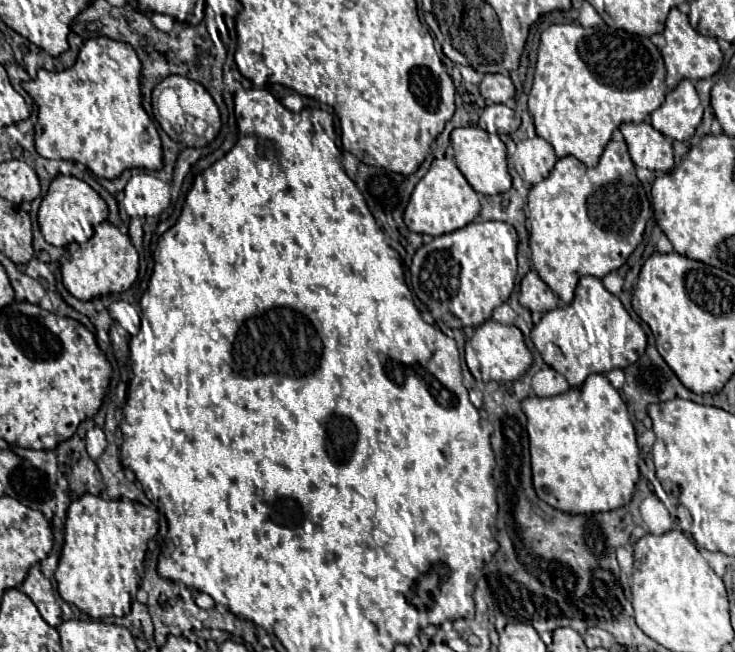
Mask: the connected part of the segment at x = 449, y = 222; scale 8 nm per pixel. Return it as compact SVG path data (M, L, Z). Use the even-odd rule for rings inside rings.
M441 157L431 163L431 169L415 185L409 205L405 209L405 225L415 233L437 237L437 235L461 229L471 221L475 221L475 217L479 215L479 209L481 209L479 197L463 177L459 167L455 165L455 161Z

